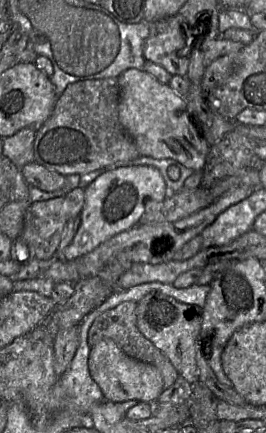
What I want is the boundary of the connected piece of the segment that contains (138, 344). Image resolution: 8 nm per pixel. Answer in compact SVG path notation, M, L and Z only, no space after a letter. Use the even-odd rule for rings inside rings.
M126 301L100 314L88 330L88 345L91 348L103 339L112 339L129 357L155 366L162 376L163 389L167 389L175 382L179 374L169 359L139 331L137 327L136 307L137 302Z

